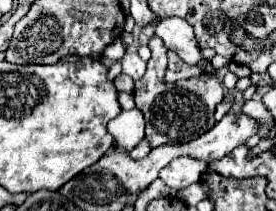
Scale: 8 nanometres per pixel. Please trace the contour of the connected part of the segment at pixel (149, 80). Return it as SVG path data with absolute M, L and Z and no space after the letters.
M151 37L147 47L151 49L151 59L147 63L145 75L135 81L135 107L145 117L145 139L151 147L167 145L167 143L183 143L193 141L195 137L203 135L215 125L213 113L217 103L223 99L225 91L217 77L205 77L205 73L199 79L187 79L177 83L165 83L165 71L167 71L167 47L159 37Z

